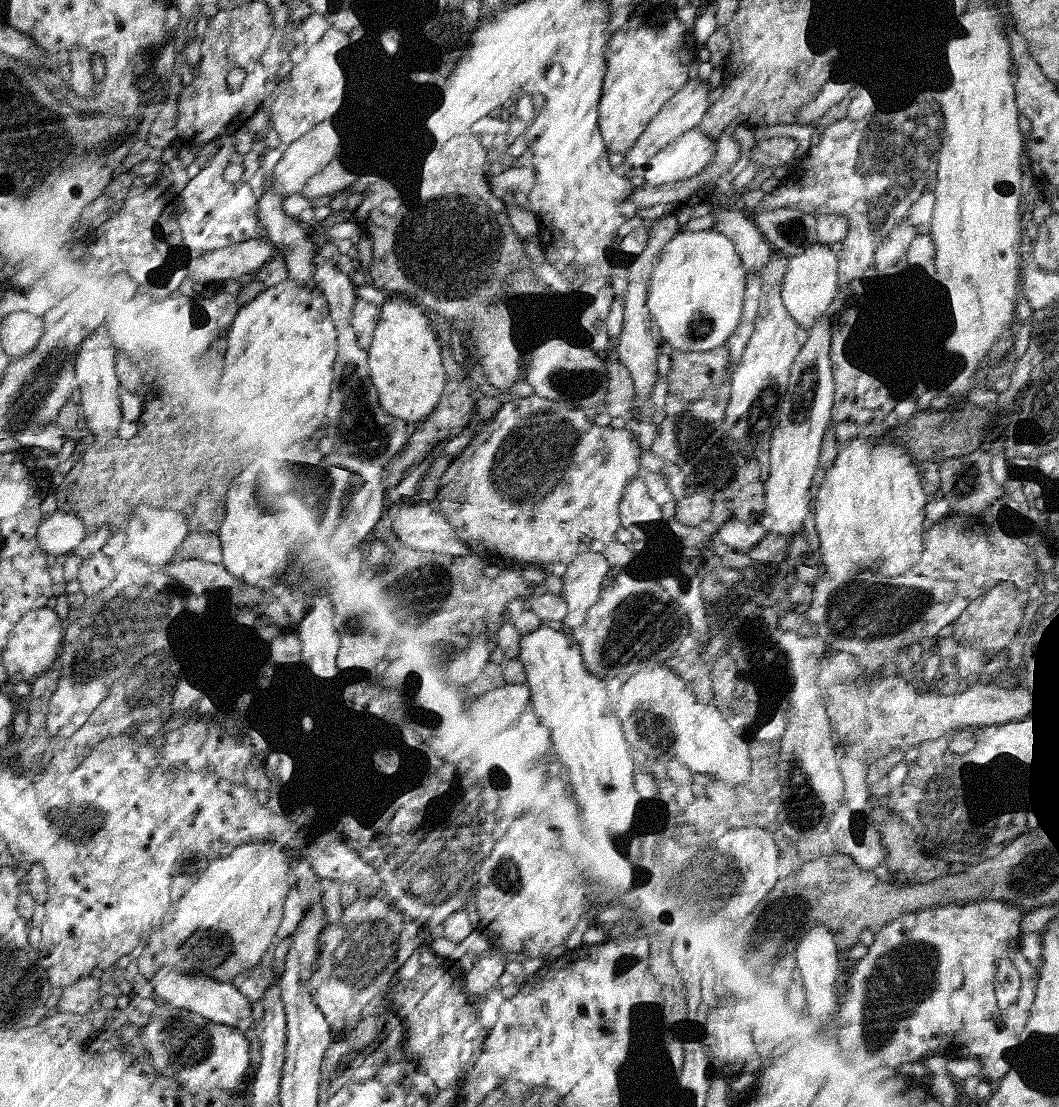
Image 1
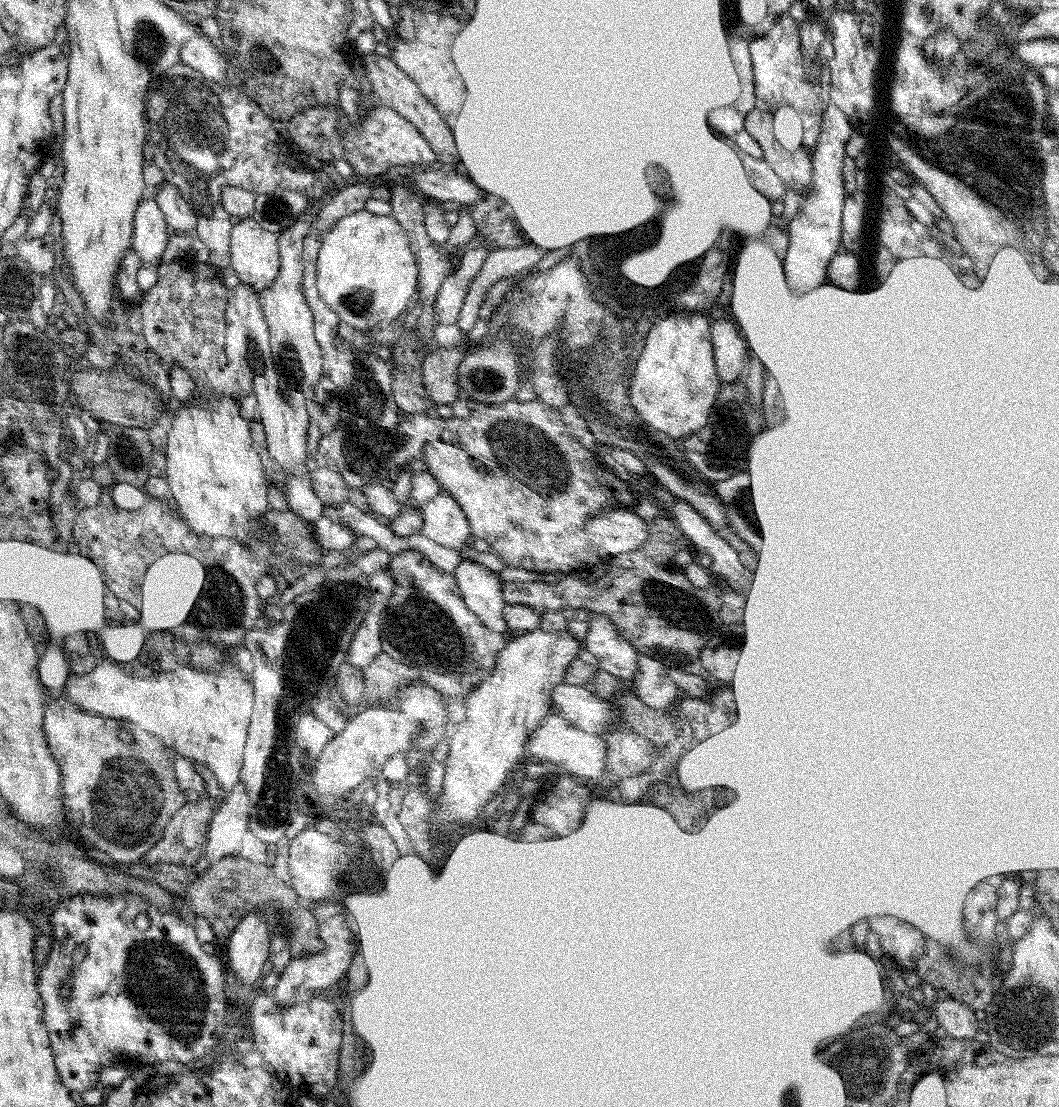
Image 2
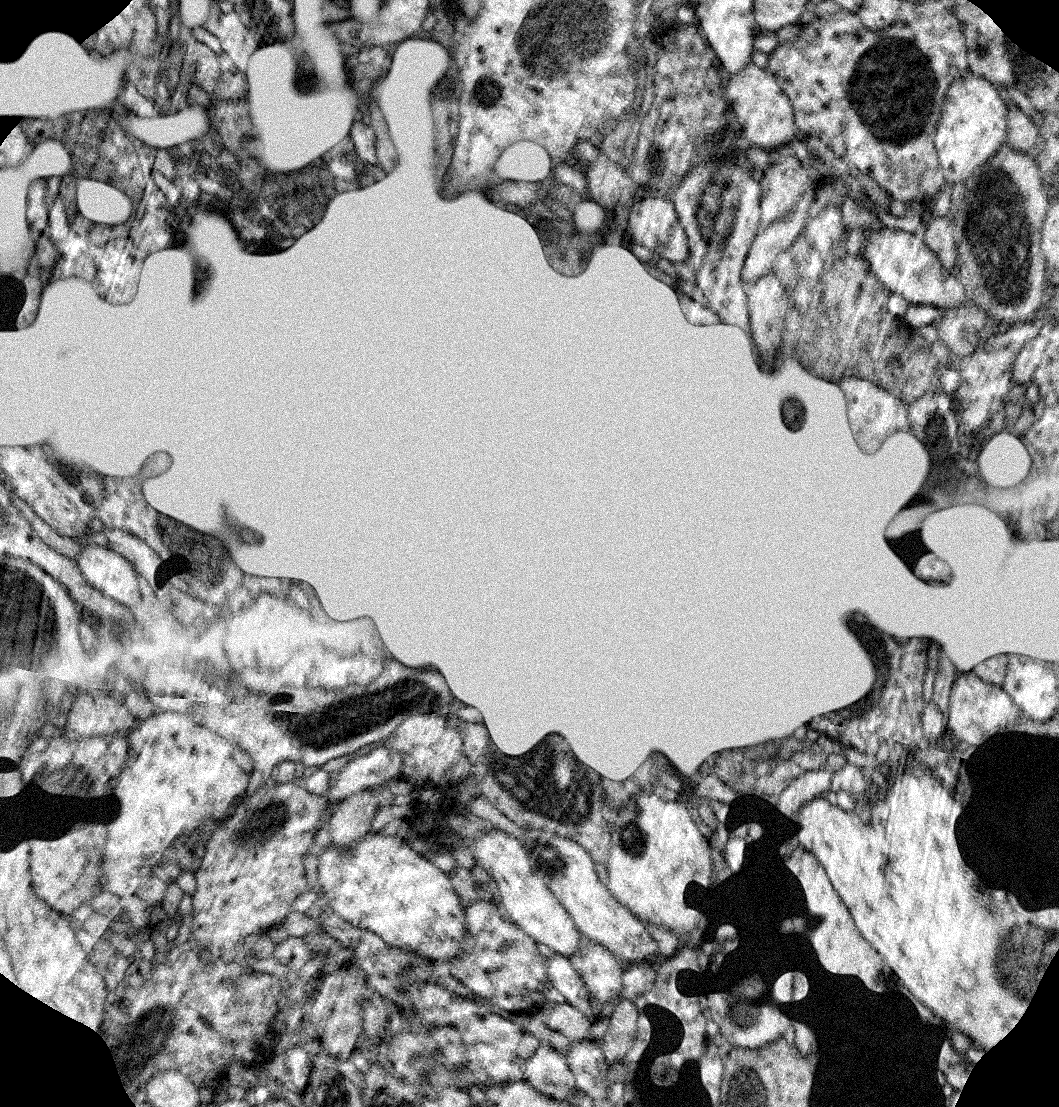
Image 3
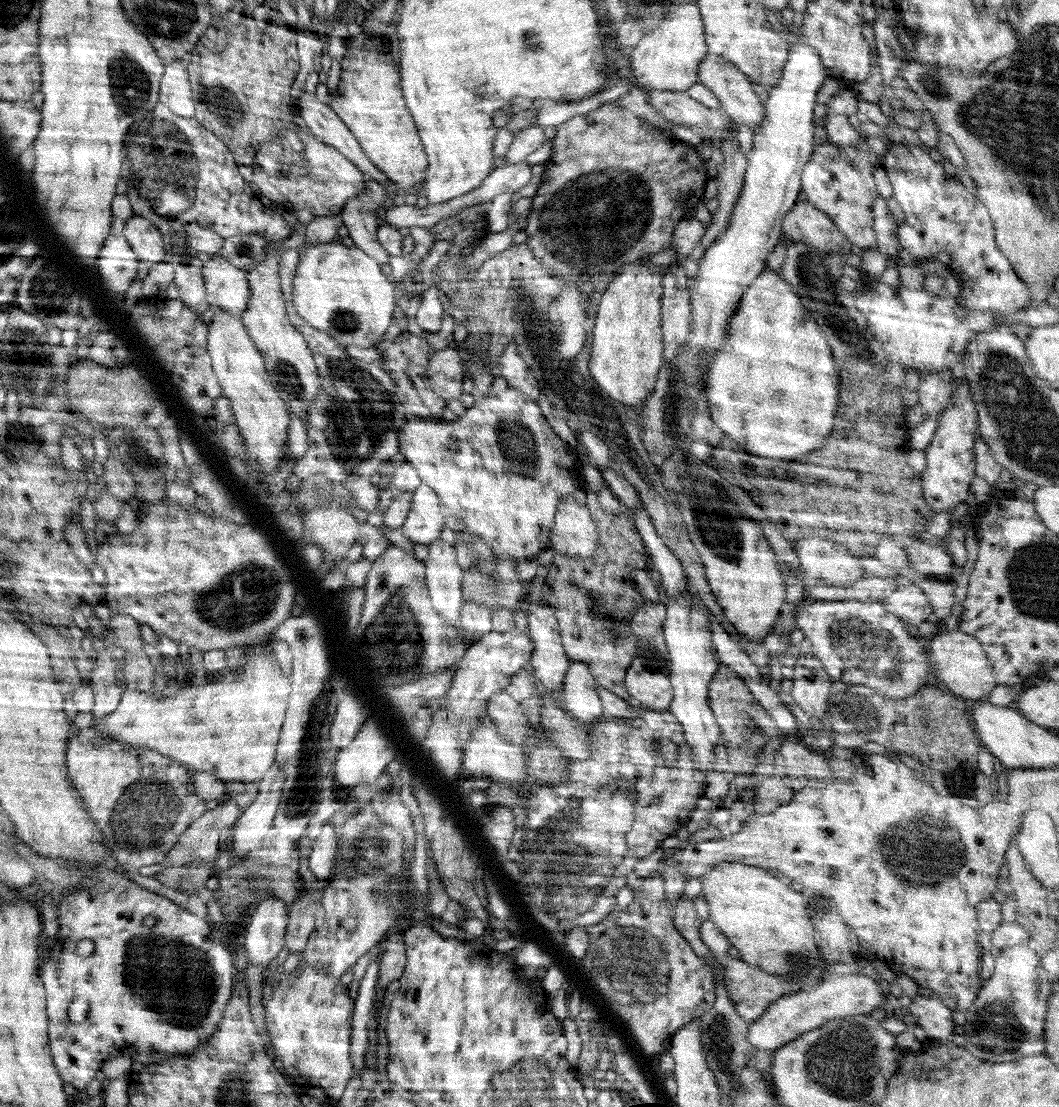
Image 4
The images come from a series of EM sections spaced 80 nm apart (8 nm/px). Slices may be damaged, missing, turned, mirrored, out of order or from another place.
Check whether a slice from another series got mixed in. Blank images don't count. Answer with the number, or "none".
none

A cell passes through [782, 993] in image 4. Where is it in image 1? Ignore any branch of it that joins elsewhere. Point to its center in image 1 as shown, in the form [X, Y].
[252, 983]

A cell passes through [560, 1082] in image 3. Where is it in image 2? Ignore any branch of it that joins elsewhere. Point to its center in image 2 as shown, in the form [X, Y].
[150, 241]

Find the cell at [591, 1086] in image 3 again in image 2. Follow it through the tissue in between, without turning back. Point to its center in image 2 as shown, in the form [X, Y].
[169, 196]

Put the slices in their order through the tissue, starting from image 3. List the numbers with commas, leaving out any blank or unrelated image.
3, 4, 2, 1

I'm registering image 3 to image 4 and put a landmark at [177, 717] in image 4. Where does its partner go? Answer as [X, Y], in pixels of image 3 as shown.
[142, 833]

